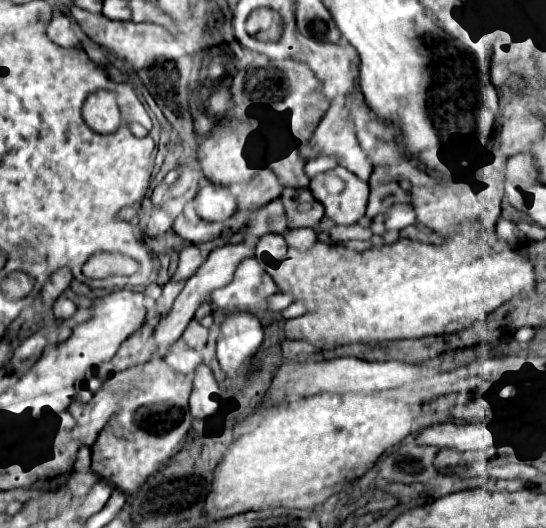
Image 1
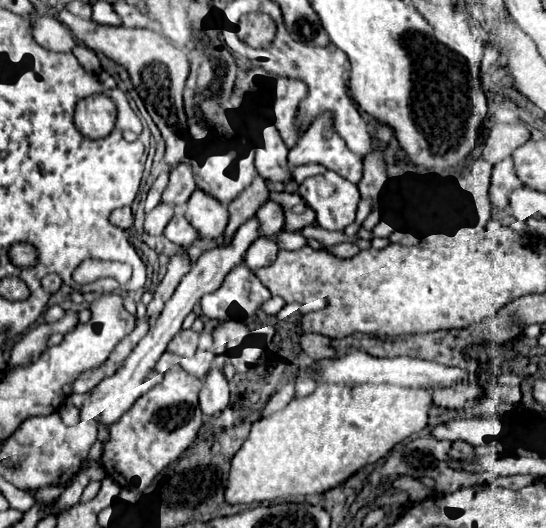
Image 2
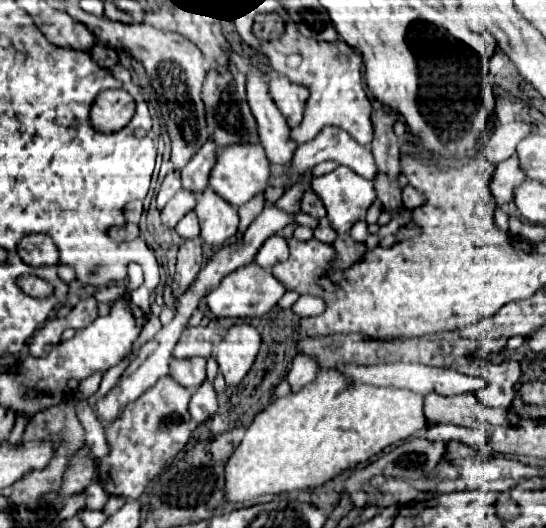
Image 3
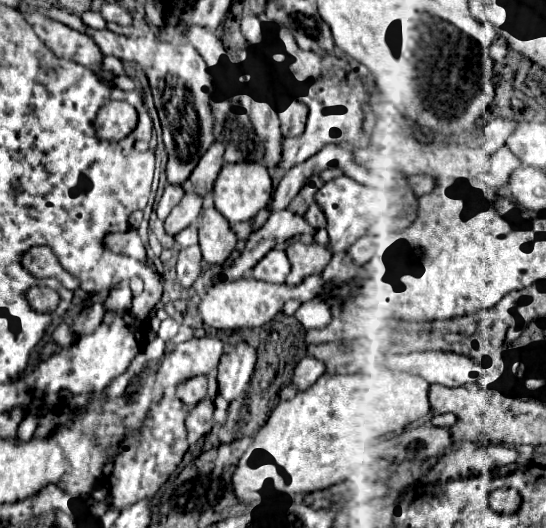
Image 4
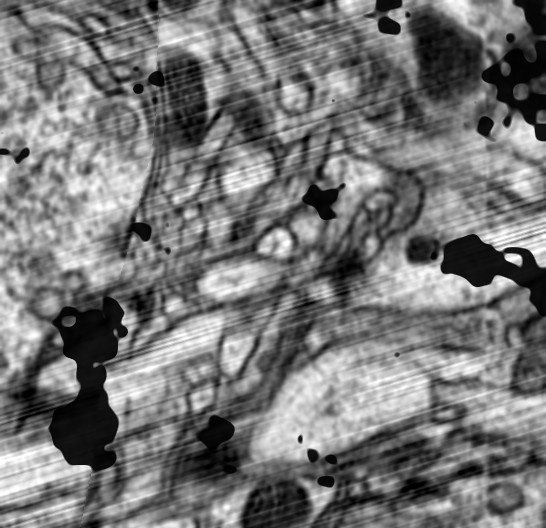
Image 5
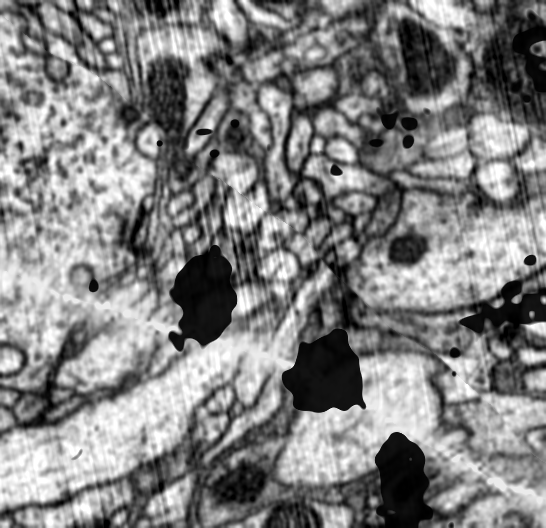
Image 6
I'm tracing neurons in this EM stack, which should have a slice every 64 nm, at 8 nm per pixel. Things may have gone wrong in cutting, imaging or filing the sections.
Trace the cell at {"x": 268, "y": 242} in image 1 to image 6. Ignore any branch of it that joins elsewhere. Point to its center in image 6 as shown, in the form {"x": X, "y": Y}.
{"x": 282, "y": 265}

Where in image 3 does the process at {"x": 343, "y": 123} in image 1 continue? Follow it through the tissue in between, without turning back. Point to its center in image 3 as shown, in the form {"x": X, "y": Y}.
{"x": 338, "y": 146}

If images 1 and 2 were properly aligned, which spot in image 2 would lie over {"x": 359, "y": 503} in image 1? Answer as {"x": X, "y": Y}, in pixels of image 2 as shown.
{"x": 369, "y": 498}

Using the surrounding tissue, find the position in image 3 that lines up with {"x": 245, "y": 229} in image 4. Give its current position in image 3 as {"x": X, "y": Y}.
{"x": 246, "y": 218}

